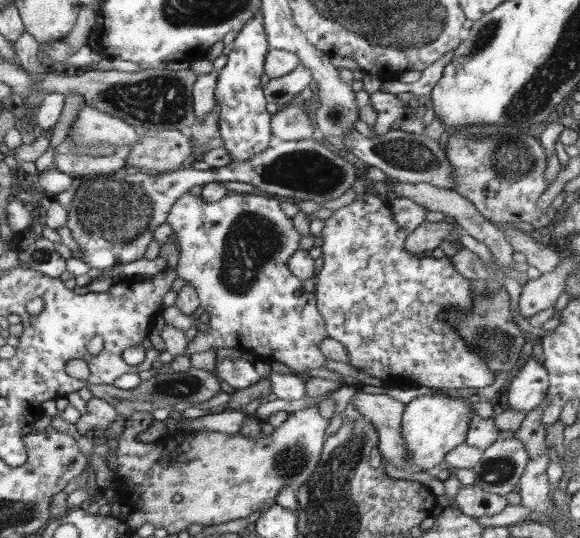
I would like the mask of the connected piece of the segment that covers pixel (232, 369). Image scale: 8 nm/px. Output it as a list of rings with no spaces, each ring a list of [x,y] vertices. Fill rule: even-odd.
[[[218,359],[215,372],[222,382],[225,381],[236,390],[255,386],[262,379],[256,372],[254,363],[247,359]]]

